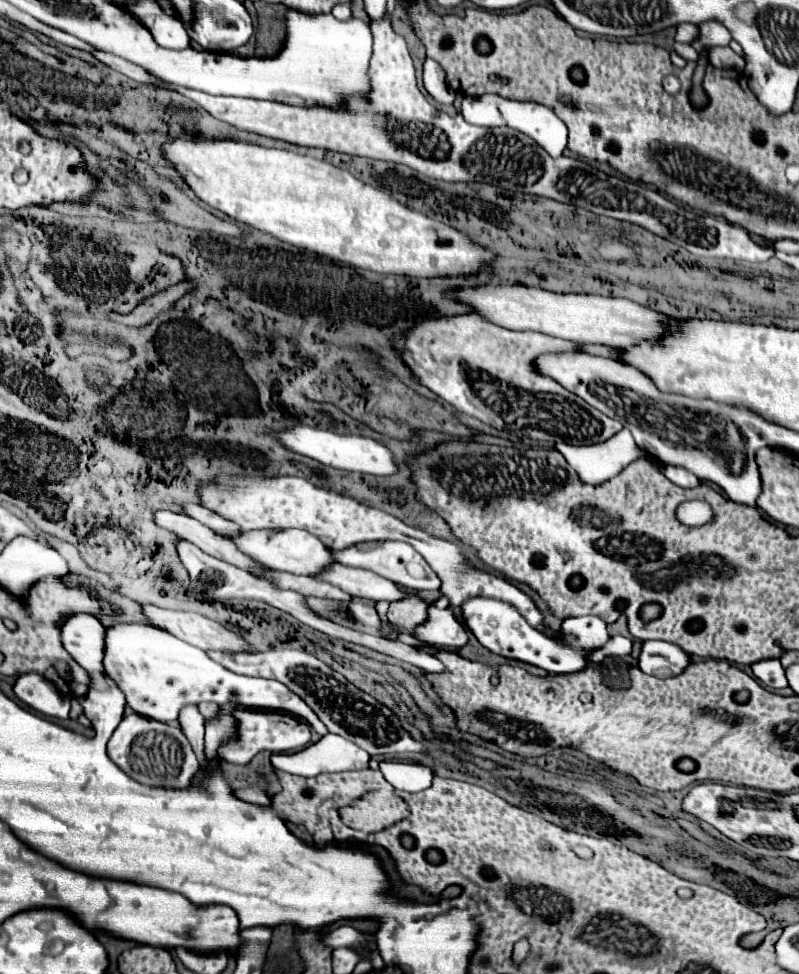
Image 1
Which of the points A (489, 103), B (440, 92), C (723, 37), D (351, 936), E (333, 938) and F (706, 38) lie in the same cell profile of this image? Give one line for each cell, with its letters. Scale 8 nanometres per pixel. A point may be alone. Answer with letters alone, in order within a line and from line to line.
A
B
C F
D E

